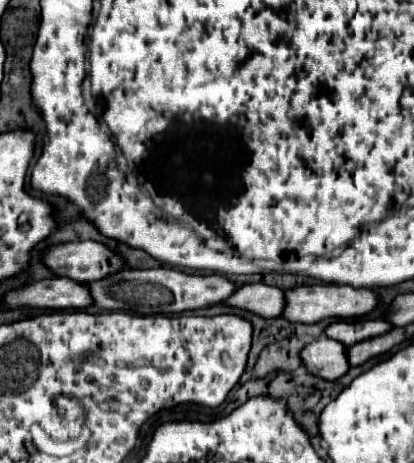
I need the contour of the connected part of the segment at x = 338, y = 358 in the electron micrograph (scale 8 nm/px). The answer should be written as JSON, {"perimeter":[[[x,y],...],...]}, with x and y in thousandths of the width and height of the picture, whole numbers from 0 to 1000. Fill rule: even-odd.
{"perimeter":[[[787,726],[734,747],[734,756],[725,760],[725,778],[749,808],[783,821],[816,821],[841,803],[836,752]]]}

